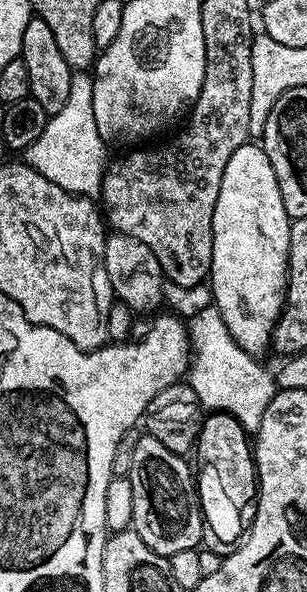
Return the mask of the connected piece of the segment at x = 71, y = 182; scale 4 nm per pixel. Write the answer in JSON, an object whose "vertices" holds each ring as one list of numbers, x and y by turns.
{"vertices":[[76,71,69,82,69,99,65,106,61,106,55,116,47,117,41,138,21,153,22,163,45,174,49,182,57,182,61,190,95,198,103,190,103,175,109,163,107,152,108,145,104,144,101,134,97,134,97,118,93,118,93,79,86,71]]}

